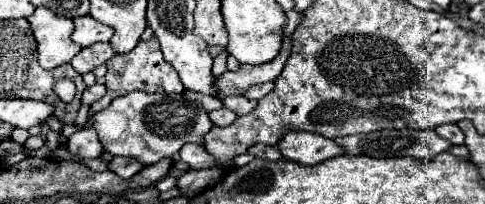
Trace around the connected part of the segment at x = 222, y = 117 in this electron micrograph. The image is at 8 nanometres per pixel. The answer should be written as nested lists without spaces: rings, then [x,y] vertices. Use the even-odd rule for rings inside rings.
[[[221,107],[221,109],[217,109],[217,111],[211,111],[209,113],[209,117],[211,117],[211,121],[215,123],[215,125],[219,125],[219,127],[225,127],[225,125],[231,125],[233,121],[235,121],[235,113],[233,111],[229,111],[227,107]]]

